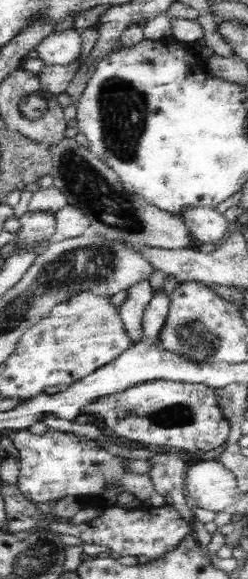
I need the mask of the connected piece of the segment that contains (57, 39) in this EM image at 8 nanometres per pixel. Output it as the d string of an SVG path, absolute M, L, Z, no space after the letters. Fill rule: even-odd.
M75 28L51 32L35 47L38 58L49 65L64 65L81 53L81 34Z

